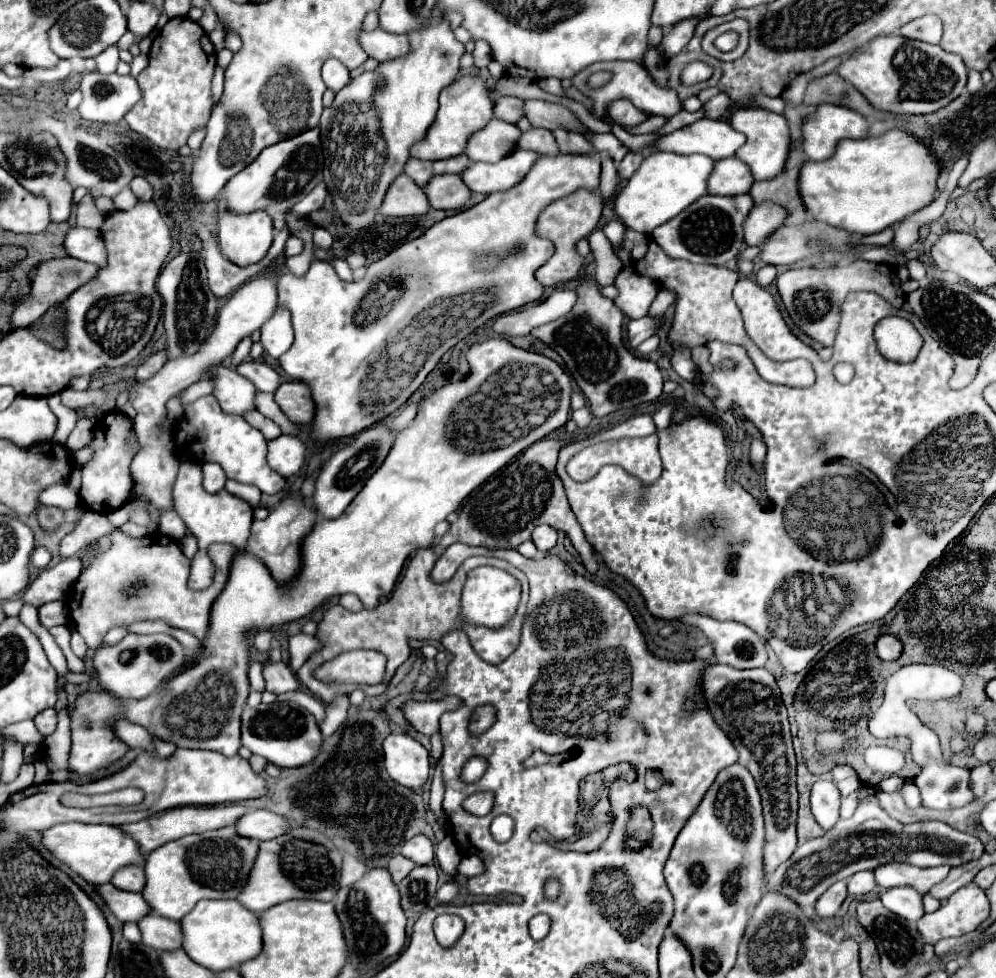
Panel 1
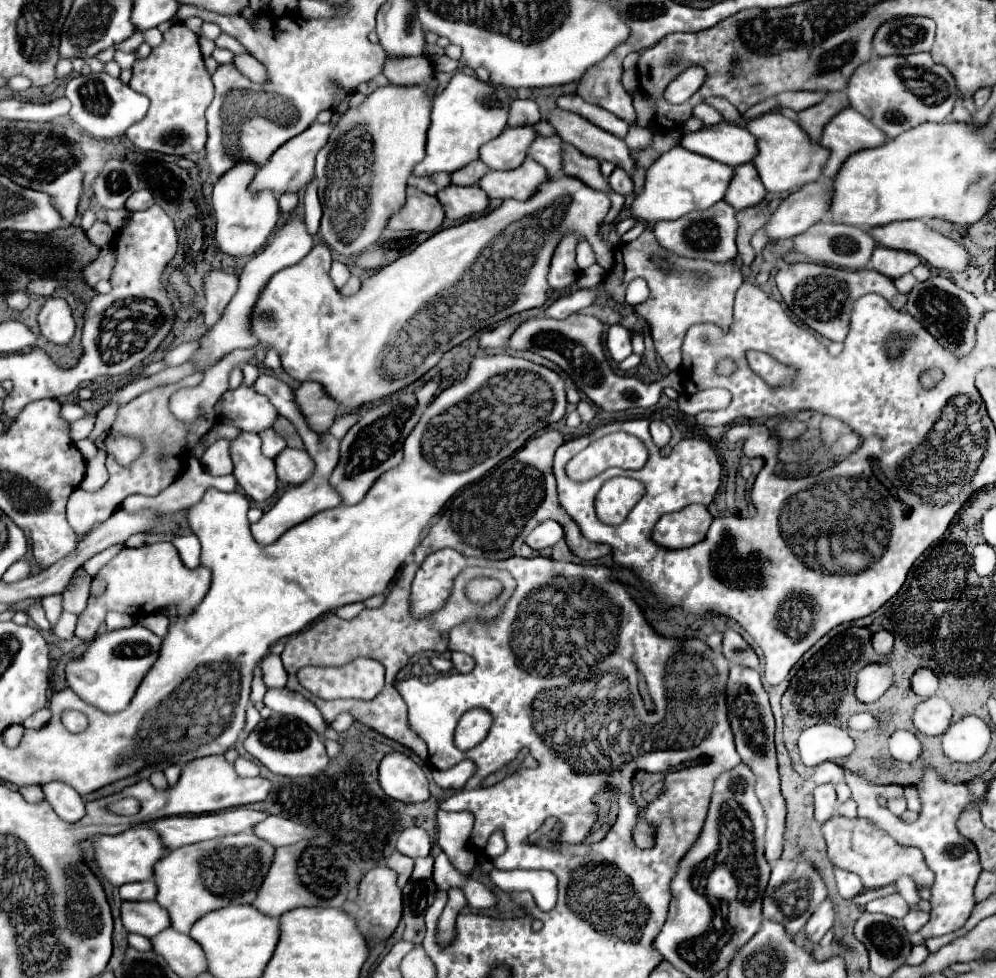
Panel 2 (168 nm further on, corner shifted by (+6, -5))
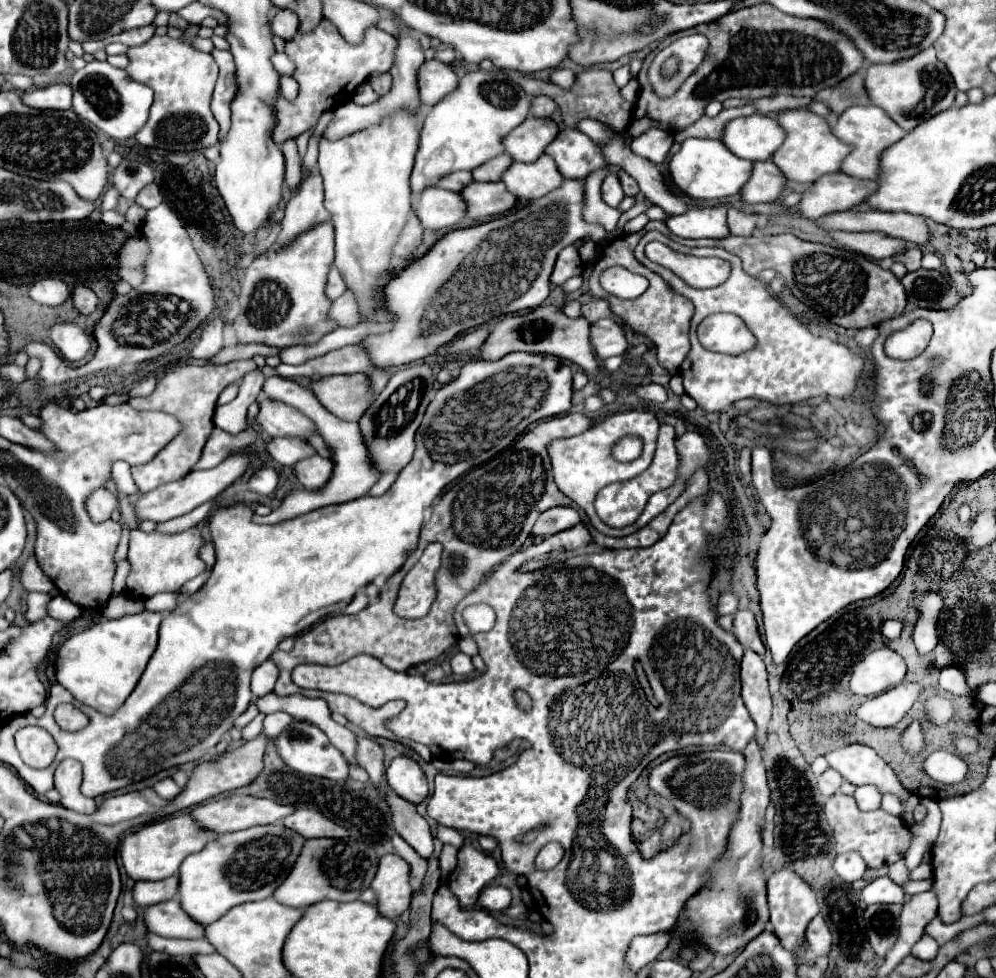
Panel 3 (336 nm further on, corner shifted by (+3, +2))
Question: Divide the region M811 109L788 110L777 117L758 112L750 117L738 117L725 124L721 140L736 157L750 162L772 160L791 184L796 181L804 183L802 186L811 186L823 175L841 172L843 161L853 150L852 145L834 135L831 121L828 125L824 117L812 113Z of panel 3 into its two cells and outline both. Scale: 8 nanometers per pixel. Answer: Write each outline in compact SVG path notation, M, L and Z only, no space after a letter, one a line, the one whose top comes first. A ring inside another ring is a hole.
M807 107L788 110L776 117L779 125L787 132L787 139L780 148L777 148L772 161L780 171L784 172L791 184L796 181L796 183L804 183L802 186L811 186L823 175L841 172L843 161L853 150L852 145L842 142L834 135L831 121L828 125L824 117L812 113L811 109Z
M758 112L729 121L721 137L736 157L750 162L772 160L785 139L787 132L777 118Z

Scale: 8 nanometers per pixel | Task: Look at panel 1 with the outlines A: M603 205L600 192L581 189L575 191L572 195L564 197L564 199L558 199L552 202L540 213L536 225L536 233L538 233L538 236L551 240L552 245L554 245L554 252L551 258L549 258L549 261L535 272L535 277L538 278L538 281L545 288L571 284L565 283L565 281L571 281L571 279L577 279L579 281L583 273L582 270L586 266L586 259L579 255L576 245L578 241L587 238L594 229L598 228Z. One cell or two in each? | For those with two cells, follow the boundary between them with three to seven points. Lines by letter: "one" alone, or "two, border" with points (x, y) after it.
A: one

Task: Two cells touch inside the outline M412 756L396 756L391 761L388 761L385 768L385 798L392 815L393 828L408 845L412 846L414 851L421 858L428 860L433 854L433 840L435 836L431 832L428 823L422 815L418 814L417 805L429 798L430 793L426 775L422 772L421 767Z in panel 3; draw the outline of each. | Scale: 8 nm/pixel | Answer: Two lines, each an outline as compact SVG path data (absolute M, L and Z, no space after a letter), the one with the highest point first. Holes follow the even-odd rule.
M396 756L385 768L387 786L416 806L429 798L426 775L412 756Z
M385 786L385 798L392 815L393 828L421 858L428 860L433 854L433 840L428 823L418 814L417 806L399 797L389 786Z

